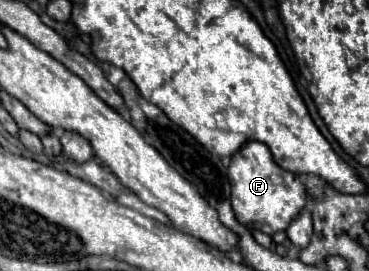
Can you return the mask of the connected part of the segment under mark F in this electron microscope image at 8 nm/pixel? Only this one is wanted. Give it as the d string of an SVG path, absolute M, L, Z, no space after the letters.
M248 142L238 154L234 154L230 158L228 176L232 186L232 208L238 222L244 226L254 228L258 224L266 224L274 232L284 232L294 220L294 214L306 206L308 192L304 182L296 178L296 174L276 166L268 146L262 142Z

